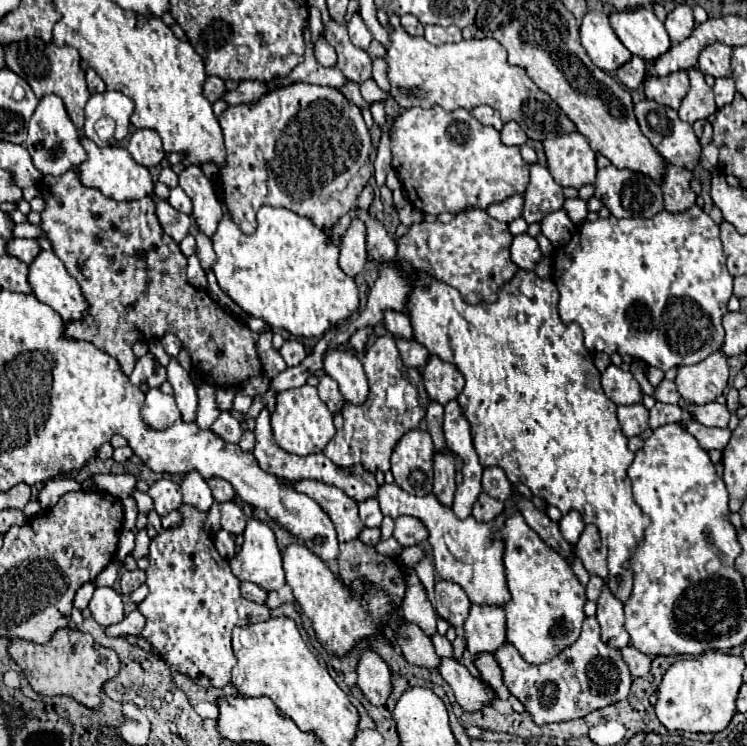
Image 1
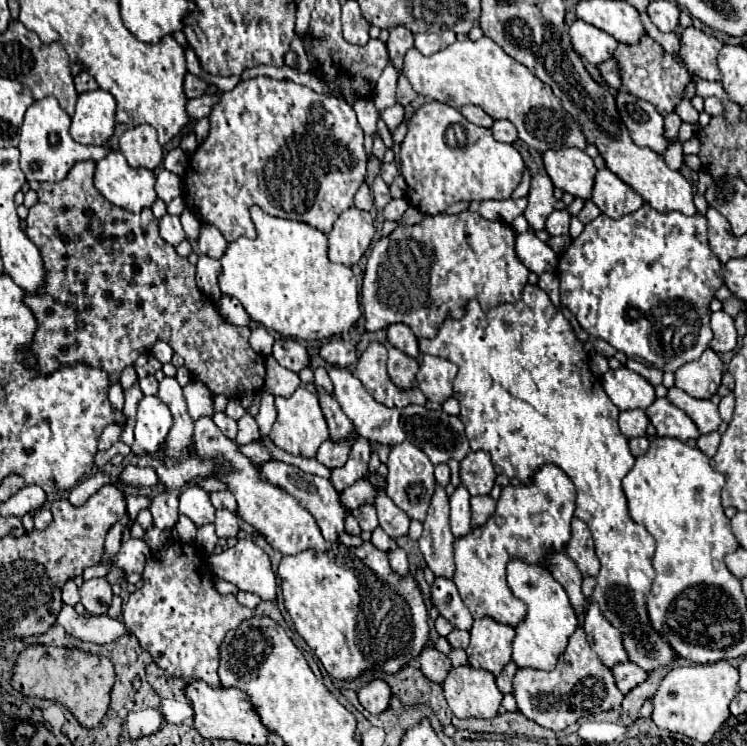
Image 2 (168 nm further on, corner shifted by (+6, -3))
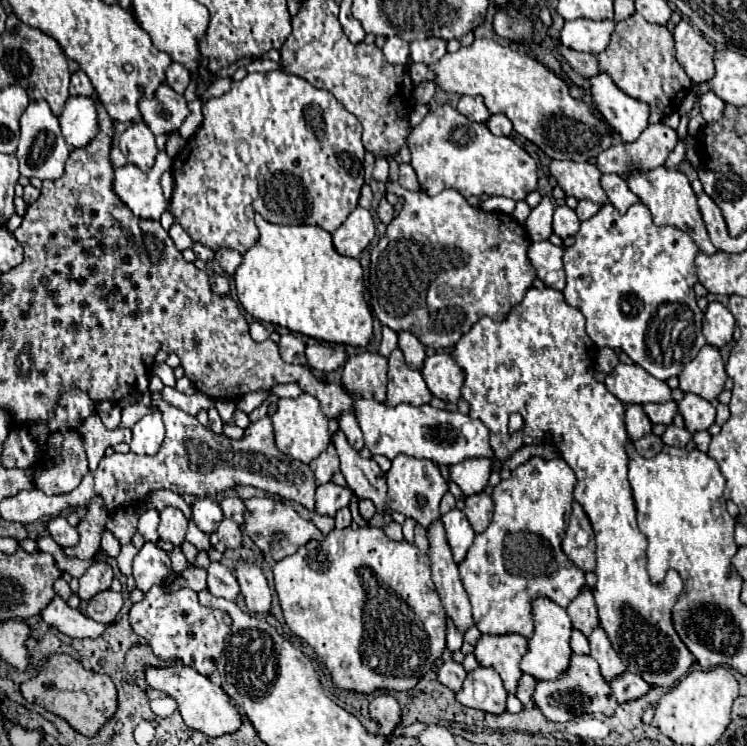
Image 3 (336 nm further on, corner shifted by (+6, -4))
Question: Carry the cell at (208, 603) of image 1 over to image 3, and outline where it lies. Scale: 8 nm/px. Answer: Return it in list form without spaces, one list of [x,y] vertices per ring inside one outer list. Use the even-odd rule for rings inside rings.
[[[154,586],[150,592],[146,592],[142,602],[130,608],[130,624],[138,636],[148,640],[160,660],[178,660],[208,676],[216,668],[232,620],[220,610],[200,606],[196,592],[190,588],[164,594],[162,586]]]

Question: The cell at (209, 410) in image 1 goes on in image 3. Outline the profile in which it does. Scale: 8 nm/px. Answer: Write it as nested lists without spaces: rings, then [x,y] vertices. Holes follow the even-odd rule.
[[[165,362],[155,363],[152,367],[153,373],[156,374],[165,386],[175,388],[176,379],[174,377],[174,370],[169,367]]]

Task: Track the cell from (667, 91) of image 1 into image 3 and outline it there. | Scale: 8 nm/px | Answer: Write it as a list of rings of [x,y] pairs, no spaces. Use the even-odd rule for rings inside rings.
[[[638,12],[616,24],[610,44],[596,58],[598,68],[606,72],[622,92],[650,106],[650,124],[662,122],[668,114],[676,112],[692,88],[688,74],[674,56],[674,38],[668,28],[646,22]]]

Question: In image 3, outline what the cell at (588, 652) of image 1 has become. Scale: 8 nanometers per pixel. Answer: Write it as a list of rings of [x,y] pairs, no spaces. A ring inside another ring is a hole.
[[[574,654],[570,660],[570,668],[556,682],[538,682],[534,692],[534,704],[542,710],[542,714],[552,722],[566,722],[580,714],[600,712],[612,716],[618,708],[616,698],[610,694],[608,682],[602,678],[598,670],[598,662],[592,656]]]

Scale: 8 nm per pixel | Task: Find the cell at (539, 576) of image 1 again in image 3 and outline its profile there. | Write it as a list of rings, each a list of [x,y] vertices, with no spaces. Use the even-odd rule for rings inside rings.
[[[536,598],[532,602],[534,606],[534,636],[528,640],[528,654],[522,658],[522,670],[526,674],[532,674],[536,680],[558,680],[570,666],[570,634],[572,634],[572,624],[564,608],[556,606],[548,598]]]

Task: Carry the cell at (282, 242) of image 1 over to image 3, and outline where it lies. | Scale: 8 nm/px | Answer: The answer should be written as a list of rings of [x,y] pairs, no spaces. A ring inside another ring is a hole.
[[[256,214],[256,224],[260,230],[260,242],[244,254],[244,262],[234,274],[238,300],[244,310],[260,322],[272,322],[316,340],[348,346],[366,346],[372,340],[374,330],[372,314],[364,300],[364,272],[360,262],[356,258],[340,256],[334,250],[330,232],[322,230],[320,226],[270,224],[260,214]]]

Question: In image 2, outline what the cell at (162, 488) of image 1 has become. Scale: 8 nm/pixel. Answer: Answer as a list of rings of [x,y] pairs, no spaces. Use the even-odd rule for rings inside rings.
[[[160,491],[152,497],[150,513],[154,517],[154,527],[172,529],[178,519],[178,497],[170,491]]]

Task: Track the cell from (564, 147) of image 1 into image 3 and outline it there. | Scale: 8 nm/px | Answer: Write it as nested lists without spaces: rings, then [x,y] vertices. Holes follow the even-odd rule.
[[[552,160],[552,176],[558,180],[558,186],[566,196],[578,200],[592,200],[594,204],[606,204],[606,192],[600,186],[600,170],[590,162],[572,162],[572,160]]]

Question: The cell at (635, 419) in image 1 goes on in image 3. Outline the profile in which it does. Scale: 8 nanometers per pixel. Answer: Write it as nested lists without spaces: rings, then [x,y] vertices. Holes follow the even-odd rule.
[[[632,404],[626,408],[626,430],[632,440],[638,440],[652,430],[650,418],[644,414],[644,410],[638,404]]]

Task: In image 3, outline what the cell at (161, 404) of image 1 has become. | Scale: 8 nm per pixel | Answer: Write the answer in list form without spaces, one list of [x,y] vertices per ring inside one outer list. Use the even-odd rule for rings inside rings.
[[[154,412],[144,416],[142,420],[138,420],[132,428],[132,442],[130,442],[130,450],[134,454],[146,454],[146,456],[154,456],[160,448],[164,440],[164,422],[162,422],[162,414]]]

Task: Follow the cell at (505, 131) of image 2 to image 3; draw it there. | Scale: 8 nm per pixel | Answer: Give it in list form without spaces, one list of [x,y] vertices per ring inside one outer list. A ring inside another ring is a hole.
[[[492,114],[486,122],[486,126],[490,128],[492,134],[496,136],[510,136],[512,132],[512,122],[504,116],[504,114]]]

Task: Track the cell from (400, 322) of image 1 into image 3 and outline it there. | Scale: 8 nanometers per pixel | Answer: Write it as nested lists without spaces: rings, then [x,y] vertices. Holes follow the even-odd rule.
[[[400,332],[400,334],[398,334],[398,348],[402,350],[404,360],[406,360],[406,364],[408,364],[410,368],[422,370],[426,354],[424,354],[424,346],[420,344],[420,340],[418,340],[414,334],[410,334],[410,332]]]

